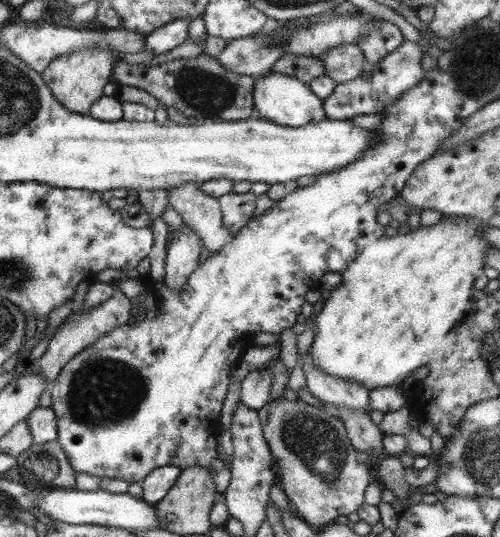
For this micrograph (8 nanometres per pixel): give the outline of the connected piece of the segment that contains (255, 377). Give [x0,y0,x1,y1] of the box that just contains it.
[241,369,273,411]

